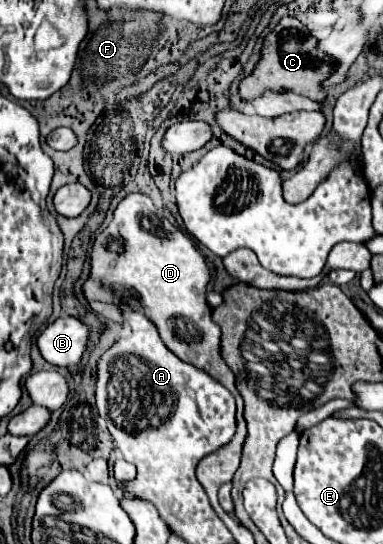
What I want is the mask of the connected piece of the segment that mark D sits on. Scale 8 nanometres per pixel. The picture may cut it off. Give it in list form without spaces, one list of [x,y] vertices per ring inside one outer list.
[[[134,193],[118,205],[108,229],[96,235],[92,247],[92,273],[84,283],[84,295],[88,301],[120,301],[128,309],[144,313],[158,327],[164,345],[174,355],[216,377],[236,397],[238,431],[232,445],[226,445],[220,453],[204,457],[196,469],[196,477],[202,481],[210,503],[216,505],[220,485],[232,481],[236,469],[240,467],[248,429],[242,415],[242,397],[234,385],[236,377],[220,355],[220,327],[212,321],[212,307],[206,301],[206,287],[208,263],[194,241],[176,225],[156,215],[150,197]]]

